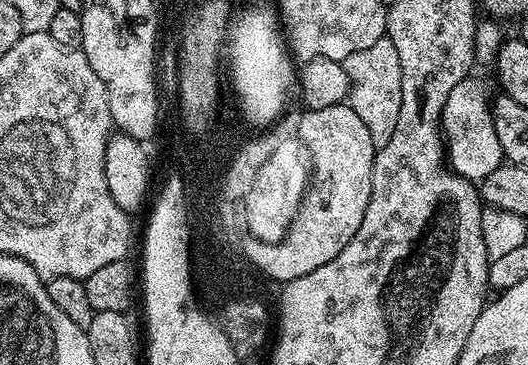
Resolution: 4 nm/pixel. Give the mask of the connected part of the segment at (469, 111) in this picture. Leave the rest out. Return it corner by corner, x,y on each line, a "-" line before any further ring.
466,79
450,91
450,99
446,99
446,107
440,116
440,127
444,138
444,147
446,150
446,161
453,173
460,177
465,177
467,181
479,183
490,175
505,160
502,151
502,144
498,141
497,132
494,129
494,119
492,118
492,106
490,104
490,94
473,79

